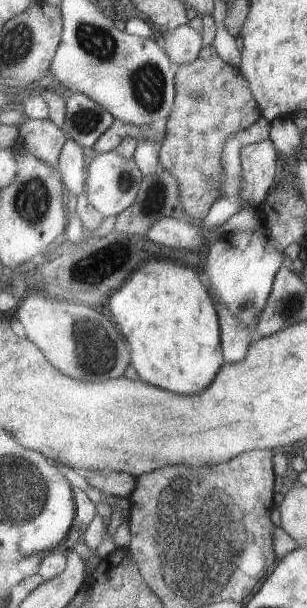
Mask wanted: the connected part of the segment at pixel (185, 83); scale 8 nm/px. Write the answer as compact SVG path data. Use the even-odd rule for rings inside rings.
M214 45L205 46L200 56L191 63L178 66L176 73L176 100L171 115L167 118L166 138L161 143L161 166L169 170L180 183L180 196L190 218L204 220L211 208L222 197L222 176L224 167L222 155L226 141L235 134L243 132L263 117L259 102L255 99L248 79L240 68L225 61Z

